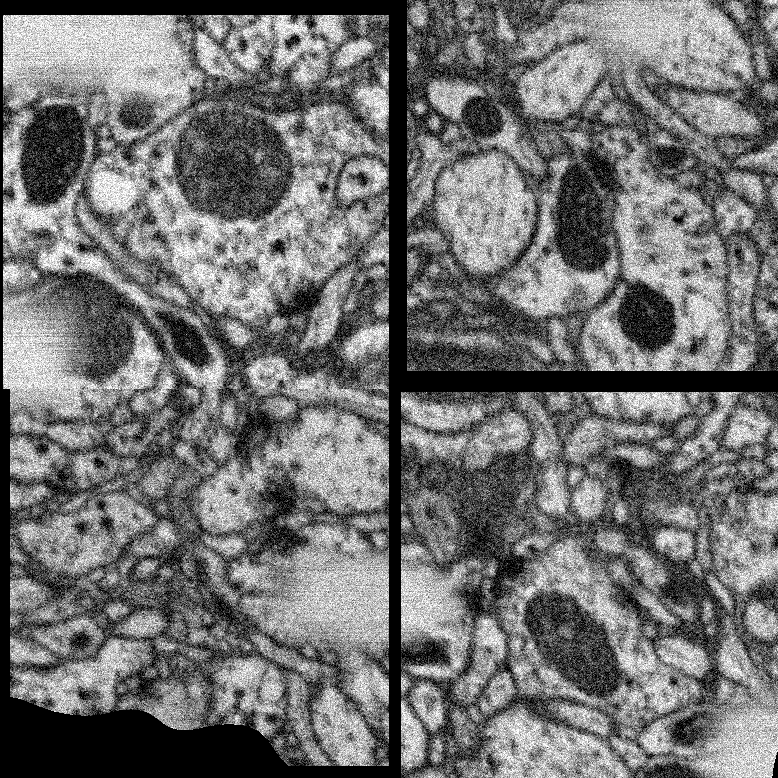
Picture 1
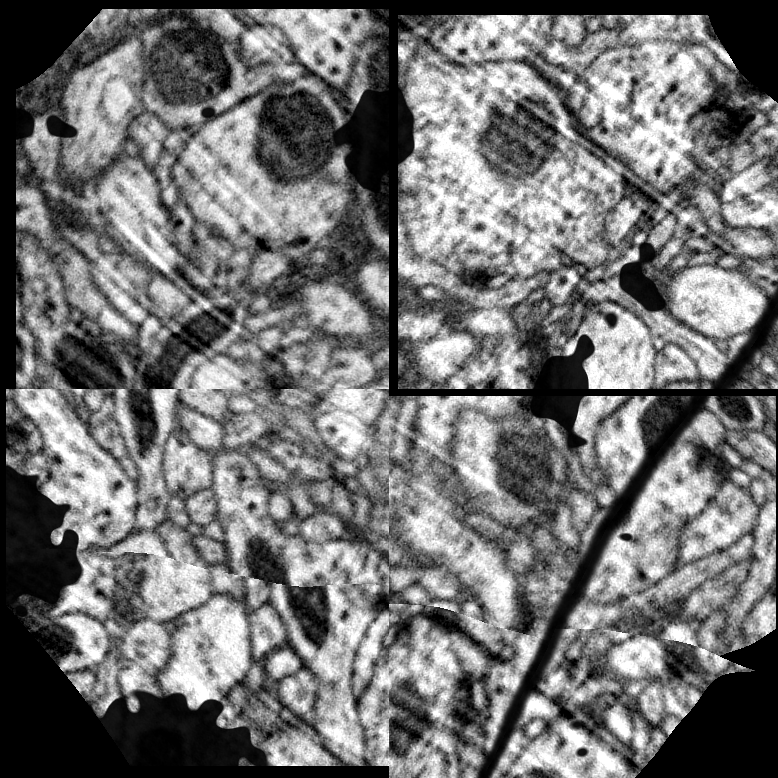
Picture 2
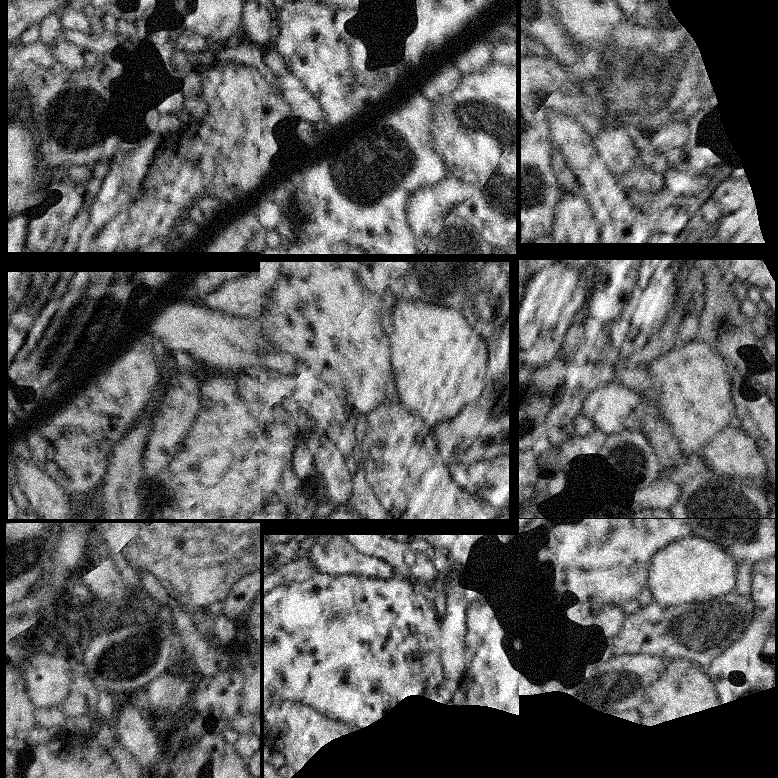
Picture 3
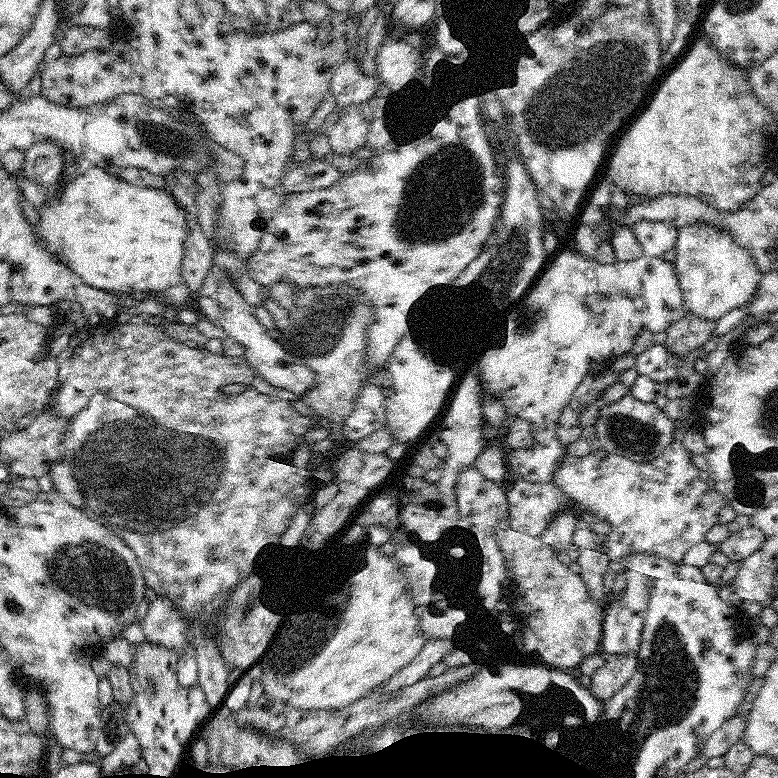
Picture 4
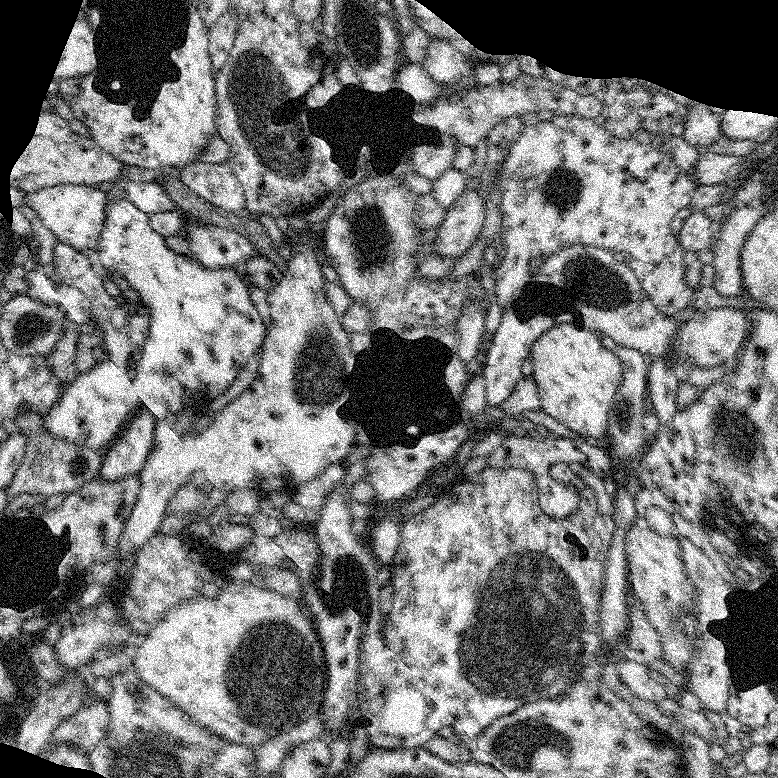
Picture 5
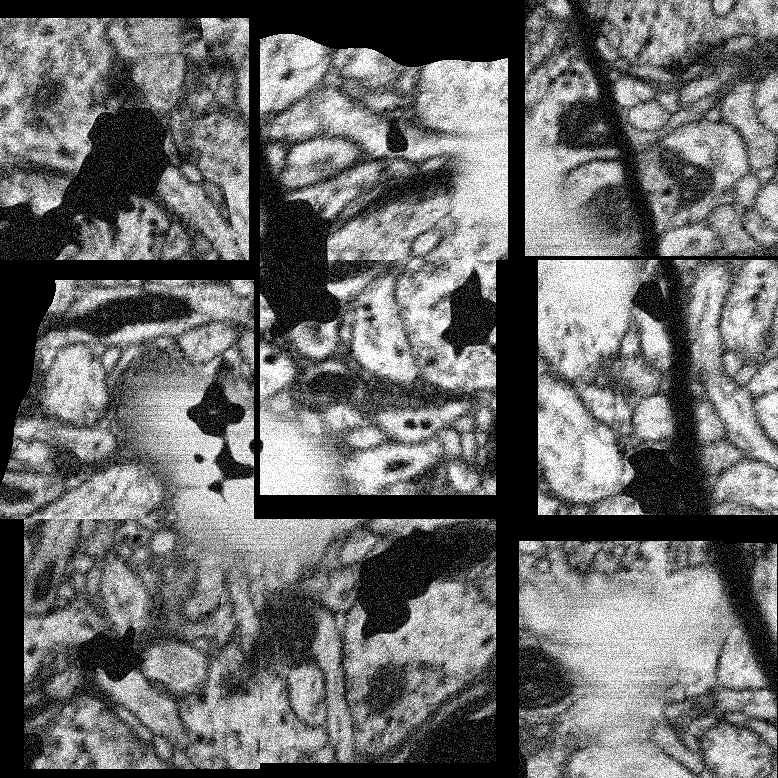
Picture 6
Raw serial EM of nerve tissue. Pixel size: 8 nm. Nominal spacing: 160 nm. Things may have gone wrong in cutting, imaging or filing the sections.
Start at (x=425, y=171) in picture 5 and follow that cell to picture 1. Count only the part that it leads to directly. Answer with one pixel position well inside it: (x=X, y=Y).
(x=587, y=501)

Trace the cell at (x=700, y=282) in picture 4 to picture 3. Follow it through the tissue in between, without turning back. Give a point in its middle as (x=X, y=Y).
(x=212, y=8)

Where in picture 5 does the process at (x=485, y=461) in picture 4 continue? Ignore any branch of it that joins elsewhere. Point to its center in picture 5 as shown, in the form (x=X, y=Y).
(x=126, y=457)

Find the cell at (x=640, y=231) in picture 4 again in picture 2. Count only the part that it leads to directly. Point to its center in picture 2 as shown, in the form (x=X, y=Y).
(x=267, y=631)

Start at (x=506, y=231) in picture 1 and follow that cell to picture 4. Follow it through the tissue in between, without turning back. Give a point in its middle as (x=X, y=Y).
(x=118, y=238)

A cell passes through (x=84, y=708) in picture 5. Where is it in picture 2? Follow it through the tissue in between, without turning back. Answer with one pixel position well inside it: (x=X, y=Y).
(x=148, y=128)

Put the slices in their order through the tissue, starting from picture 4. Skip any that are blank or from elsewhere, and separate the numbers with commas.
4, 5, 1, 2, 6, 3

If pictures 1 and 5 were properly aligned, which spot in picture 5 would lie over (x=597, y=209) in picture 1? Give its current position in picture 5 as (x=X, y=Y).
(x=605, y=266)

